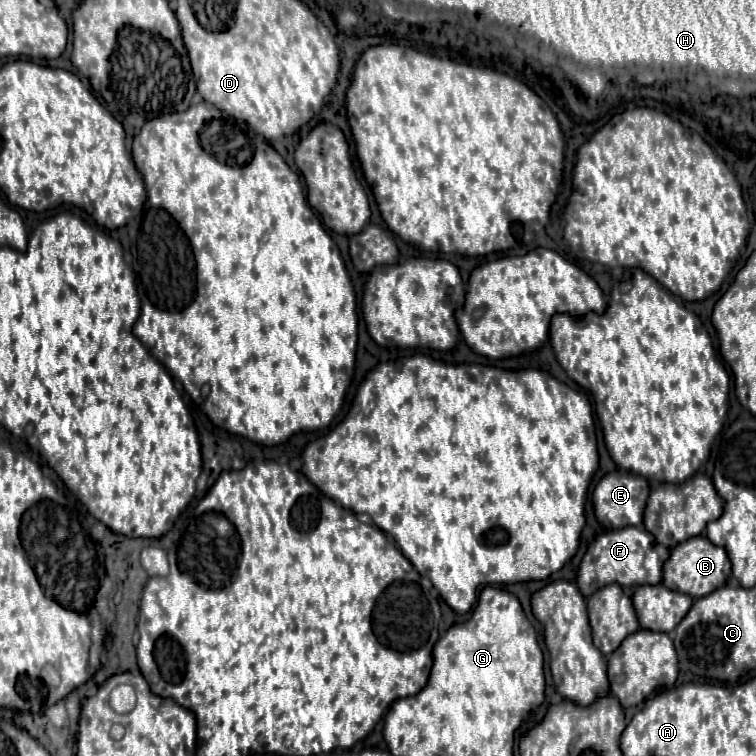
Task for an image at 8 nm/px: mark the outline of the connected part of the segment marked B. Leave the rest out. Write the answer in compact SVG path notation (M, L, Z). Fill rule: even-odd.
M706 535L690 537L676 547L672 547L670 557L666 559L662 567L662 583L668 589L682 591L690 597L702 597L702 593L710 593L710 589L718 589L718 585L724 585L730 577L730 559L726 551L714 543Z

